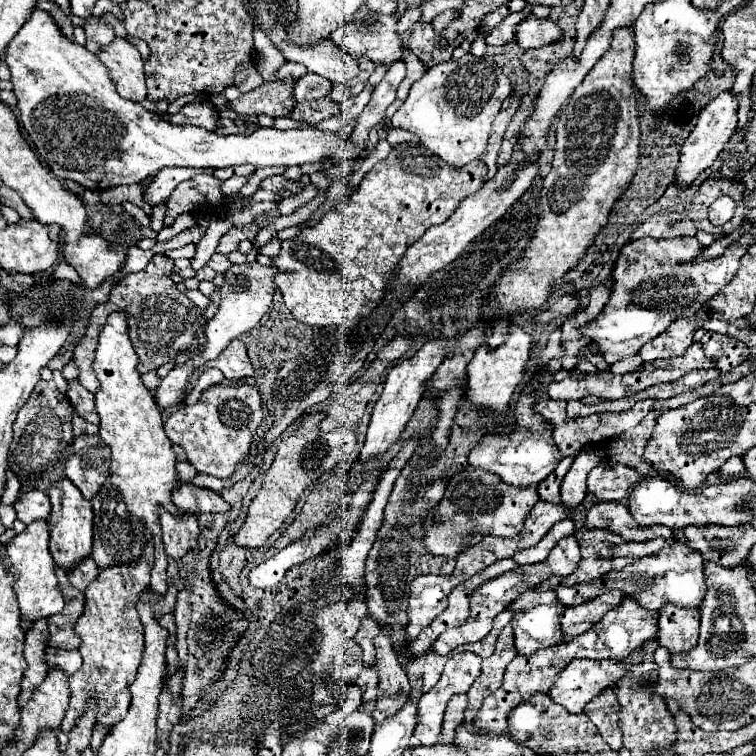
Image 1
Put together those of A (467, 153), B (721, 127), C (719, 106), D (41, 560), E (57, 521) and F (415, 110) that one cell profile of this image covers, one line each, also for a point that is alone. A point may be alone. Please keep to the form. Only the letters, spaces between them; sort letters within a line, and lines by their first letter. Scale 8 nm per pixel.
A F
B C
D
E

